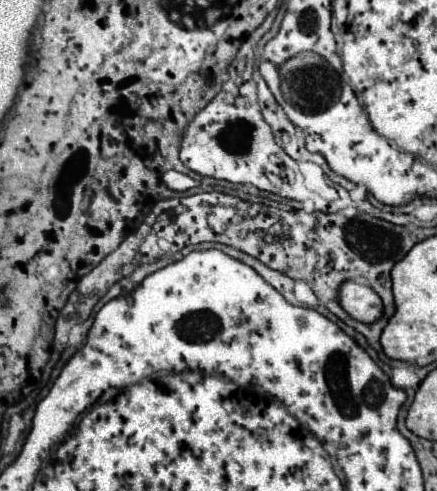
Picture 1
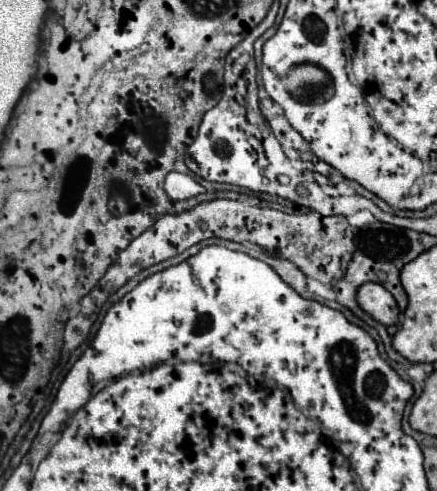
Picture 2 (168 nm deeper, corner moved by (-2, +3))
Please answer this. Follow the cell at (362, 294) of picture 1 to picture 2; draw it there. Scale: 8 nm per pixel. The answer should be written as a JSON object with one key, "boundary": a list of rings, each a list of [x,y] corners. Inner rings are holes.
{"boundary":[[[366,282],[356,292],[356,300],[358,300],[360,308],[366,314],[370,314],[374,320],[378,320],[386,326],[396,324],[400,310],[396,306],[396,300],[392,298],[392,294],[384,286],[380,286],[376,282]]]}

